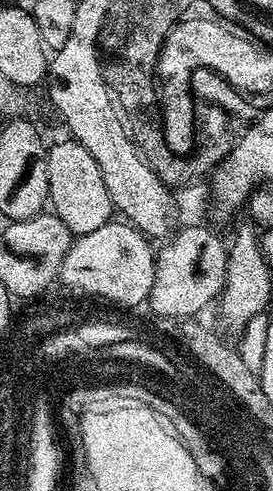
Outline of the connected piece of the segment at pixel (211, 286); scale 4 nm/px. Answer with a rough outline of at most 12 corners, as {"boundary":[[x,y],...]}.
{"boundary":[[182,226],[156,252],[154,316],[192,317],[220,296],[226,242]]}

